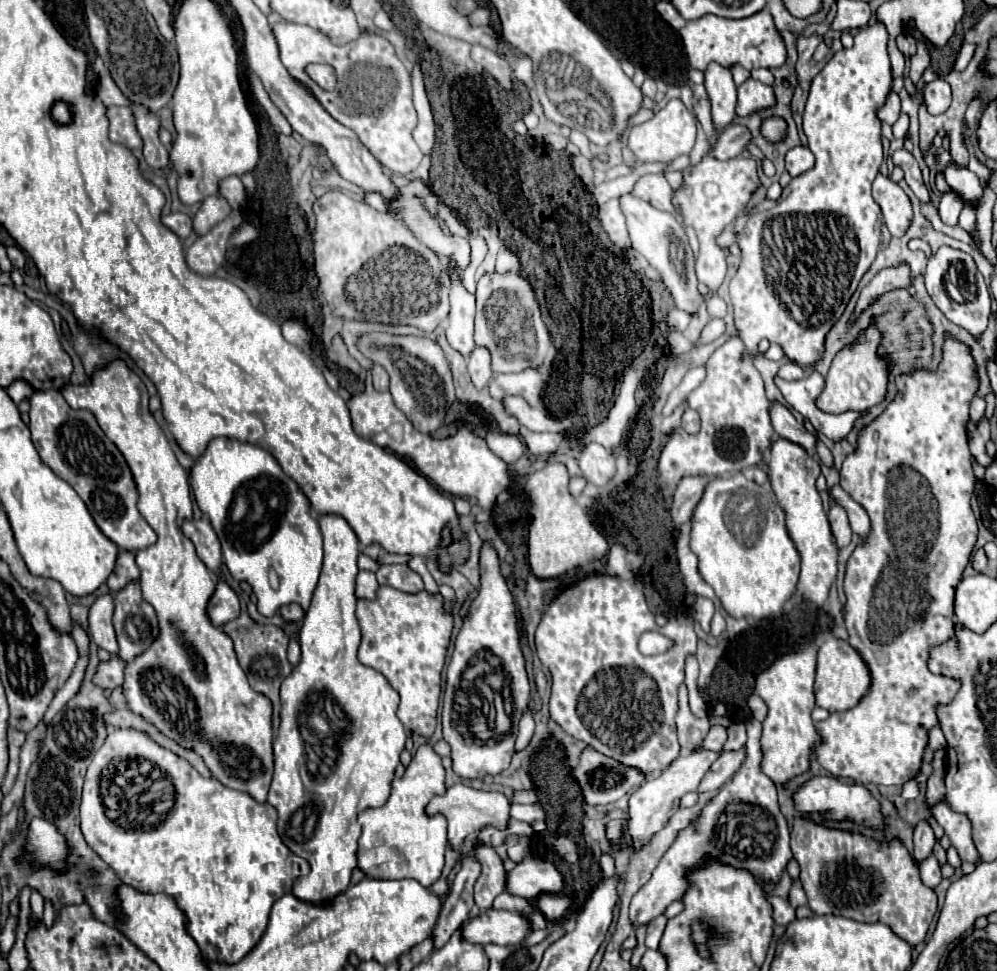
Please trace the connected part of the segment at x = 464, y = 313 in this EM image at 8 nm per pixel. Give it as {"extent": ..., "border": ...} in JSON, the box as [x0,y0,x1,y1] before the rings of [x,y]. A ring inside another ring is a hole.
{"extent":[446,265,476,357],"border":[[[450,265],[454,269],[452,275],[452,289],[450,289],[450,313],[448,313],[448,321],[446,321],[446,339],[450,343],[452,349],[456,349],[462,357],[468,357],[474,351],[474,307],[476,307],[476,299],[474,295],[470,295],[464,285],[458,281],[458,271],[454,265]]]}

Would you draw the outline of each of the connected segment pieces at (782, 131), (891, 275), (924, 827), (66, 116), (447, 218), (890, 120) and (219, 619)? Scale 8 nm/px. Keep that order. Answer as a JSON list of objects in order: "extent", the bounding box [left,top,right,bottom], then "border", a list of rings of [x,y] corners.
[{"extent":[760,117,788,143],"border":[[[768,117],[768,119],[764,119],[760,123],[760,133],[770,143],[784,141],[786,139],[786,131],[788,131],[788,123],[782,117]]]},{"extent":[850,263,912,321],"border":[[[900,263],[900,265],[886,267],[886,269],[878,271],[874,275],[874,279],[862,289],[850,321],[856,321],[856,317],[862,311],[866,311],[886,291],[894,291],[894,289],[902,289],[902,287],[910,287],[910,285],[912,285],[912,275],[910,275],[910,265],[908,263]]]},{"extent":[914,821,936,863],"border":[[[920,821],[914,829],[914,859],[920,863],[926,857],[930,857],[934,843],[936,839],[934,839],[932,827],[926,821]]]},{"extent":[52,101,72,123],"border":[[[58,101],[58,103],[52,107],[52,117],[54,117],[58,123],[70,123],[70,121],[72,121],[70,107],[68,107],[64,101]]]},{"extent":[437,202,469,237],"border":[[[440,202],[437,206],[439,217],[444,220],[448,228],[458,234],[458,236],[467,237],[469,233],[468,226],[460,219],[457,212],[450,209],[446,204]]]},{"extent":[876,91,900,125],"border":[[[890,91],[884,105],[876,111],[876,117],[888,125],[894,125],[898,115],[900,115],[900,97],[894,91]]]},{"extent":[206,583,240,627],"border":[[[218,583],[214,595],[208,601],[206,613],[212,625],[216,627],[226,625],[226,621],[232,621],[234,617],[238,617],[240,603],[238,603],[238,595],[234,593],[234,589],[228,587],[226,583]]]}]

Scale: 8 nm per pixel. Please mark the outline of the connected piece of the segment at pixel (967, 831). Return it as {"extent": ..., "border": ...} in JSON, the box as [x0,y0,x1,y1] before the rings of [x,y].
{"extent":[932,801,980,863],"border":[[[944,801],[932,807],[932,815],[942,825],[942,829],[948,835],[950,843],[956,847],[960,859],[968,861],[968,863],[978,863],[980,855],[978,855],[978,849],[976,849],[976,845],[972,841],[970,819],[966,815],[962,815],[962,813],[952,811]]]}

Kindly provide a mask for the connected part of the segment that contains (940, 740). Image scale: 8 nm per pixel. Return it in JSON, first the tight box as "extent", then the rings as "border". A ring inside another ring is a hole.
{"extent":[928,727,946,751],"border":[[[934,727],[934,729],[930,731],[930,743],[928,743],[928,747],[934,749],[934,751],[946,747],[946,737],[944,737],[944,733],[942,733],[940,727]]]}

